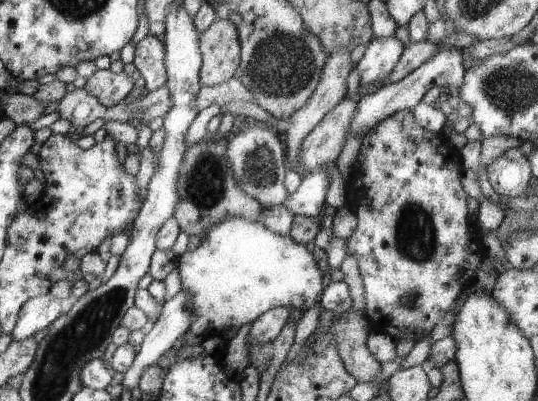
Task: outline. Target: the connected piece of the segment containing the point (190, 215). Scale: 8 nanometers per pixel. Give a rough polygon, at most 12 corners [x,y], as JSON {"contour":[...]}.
{"contour":[[227,143],[185,151],[173,211],[189,236],[226,218],[257,221],[262,204],[233,176]]}

